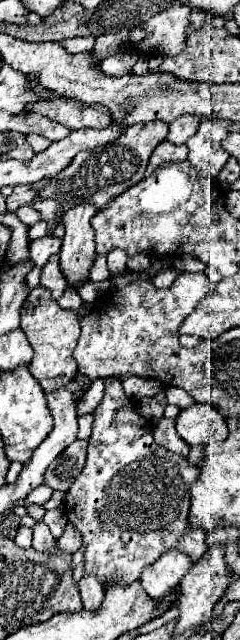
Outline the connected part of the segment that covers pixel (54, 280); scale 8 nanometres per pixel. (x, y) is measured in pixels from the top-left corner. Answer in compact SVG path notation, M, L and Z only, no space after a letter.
M51 255L47 265L43 267L41 285L47 287L55 295L53 299L59 299L63 291L67 289L67 283L63 283L63 271L59 271L59 255Z

